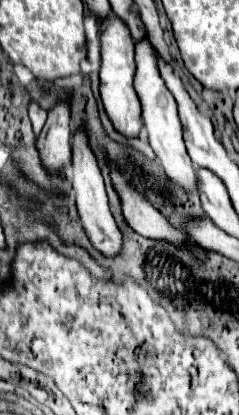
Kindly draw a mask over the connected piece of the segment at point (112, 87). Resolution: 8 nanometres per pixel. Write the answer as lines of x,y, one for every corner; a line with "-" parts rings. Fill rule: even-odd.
106,16
100,24
100,42
102,42
102,64
100,64
100,96
104,110
114,124
114,130
120,132
126,138
138,138
142,132
142,108
138,94
134,90
134,74
136,74
136,62
134,62
134,40
130,36
130,30
118,16

